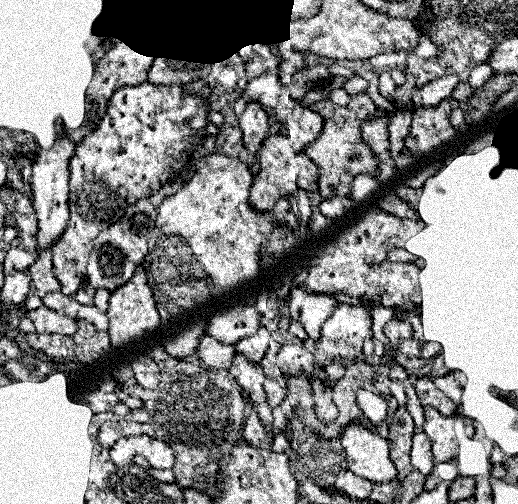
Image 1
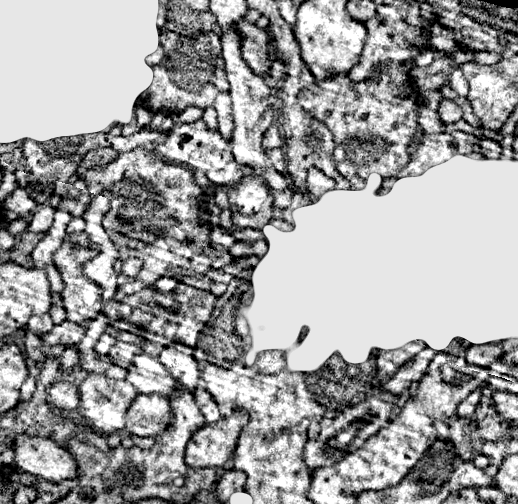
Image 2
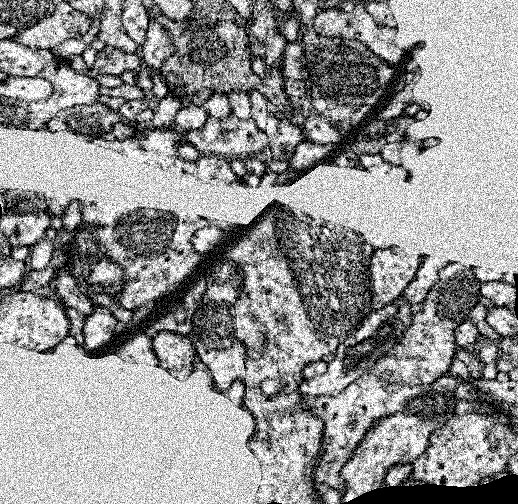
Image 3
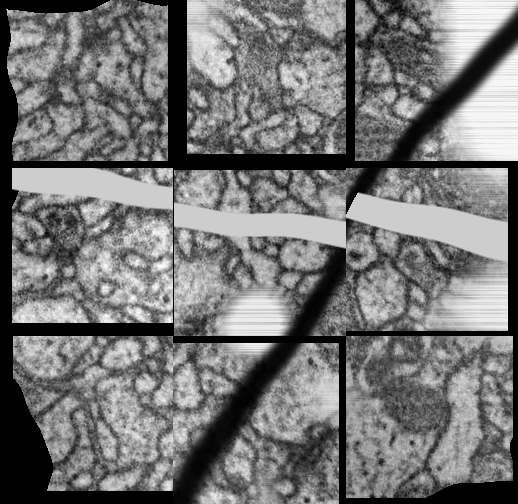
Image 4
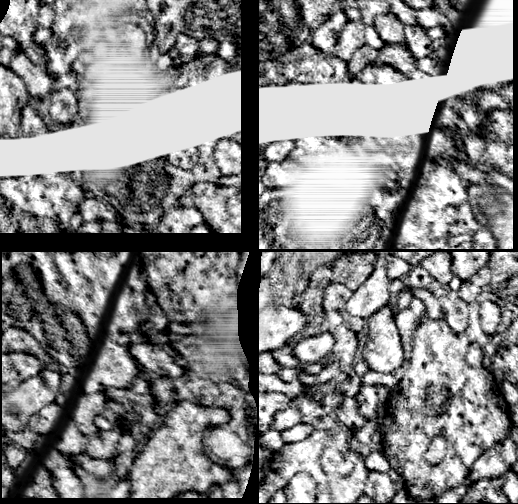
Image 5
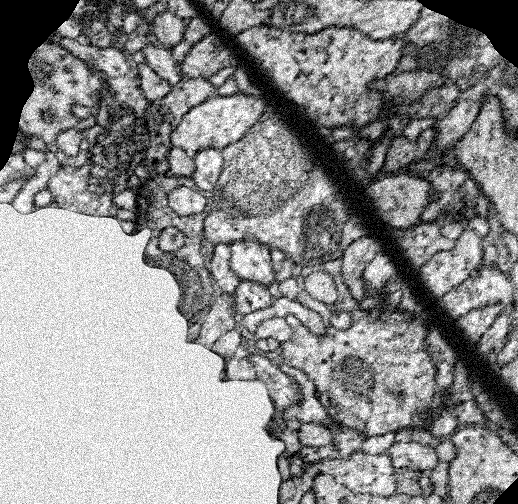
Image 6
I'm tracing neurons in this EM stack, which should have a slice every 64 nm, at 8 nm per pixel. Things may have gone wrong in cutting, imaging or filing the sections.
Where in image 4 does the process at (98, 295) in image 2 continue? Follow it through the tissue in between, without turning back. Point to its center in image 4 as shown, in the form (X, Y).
(124, 354)

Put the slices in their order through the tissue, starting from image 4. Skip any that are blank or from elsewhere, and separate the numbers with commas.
4, 1, 5, 6, 3, 2

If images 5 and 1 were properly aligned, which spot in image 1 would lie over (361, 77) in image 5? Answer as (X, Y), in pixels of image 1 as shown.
(73, 296)

